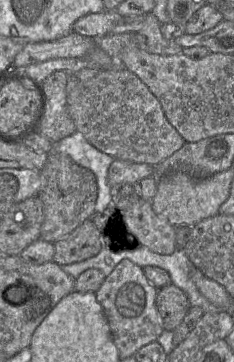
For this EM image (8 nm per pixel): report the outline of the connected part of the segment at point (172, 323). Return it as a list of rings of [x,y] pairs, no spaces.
[[[171,283],[158,289],[156,306],[164,330],[174,331],[186,316],[191,304],[187,294]]]

